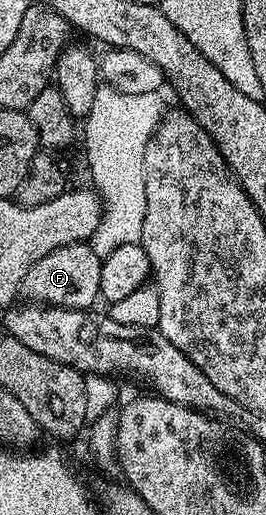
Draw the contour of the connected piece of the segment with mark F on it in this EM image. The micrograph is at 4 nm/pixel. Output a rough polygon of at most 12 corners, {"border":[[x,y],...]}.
{"border":[[86,243],[48,252],[21,293],[43,306],[89,310],[102,259]]}

